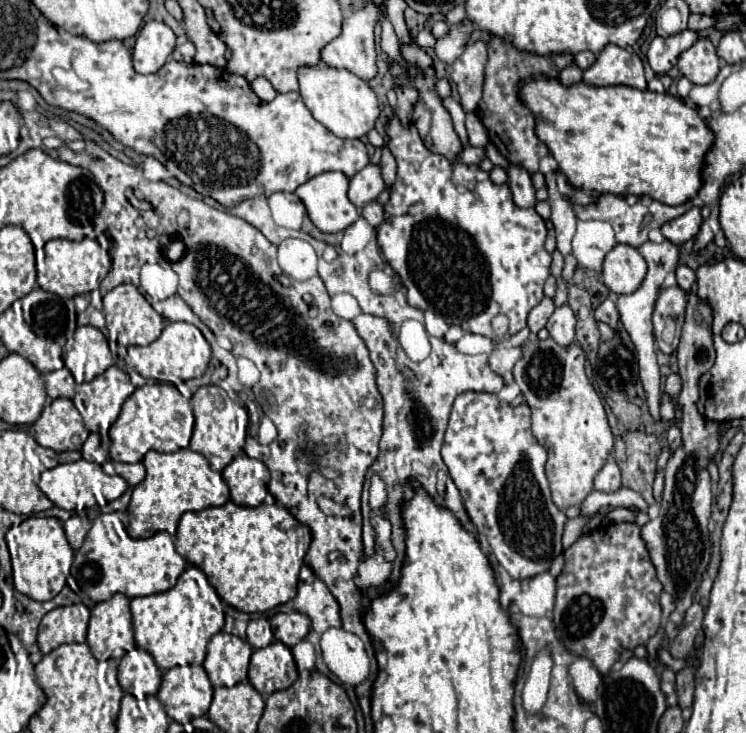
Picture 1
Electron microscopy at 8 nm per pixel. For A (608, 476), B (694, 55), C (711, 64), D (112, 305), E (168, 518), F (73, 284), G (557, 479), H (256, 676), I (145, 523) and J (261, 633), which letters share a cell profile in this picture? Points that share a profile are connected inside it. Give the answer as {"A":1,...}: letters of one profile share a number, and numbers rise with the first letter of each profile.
{"A":1,"B":2,"C":2,"D":3,"E":4,"F":5,"G":6,"H":7,"I":4,"J":8}

